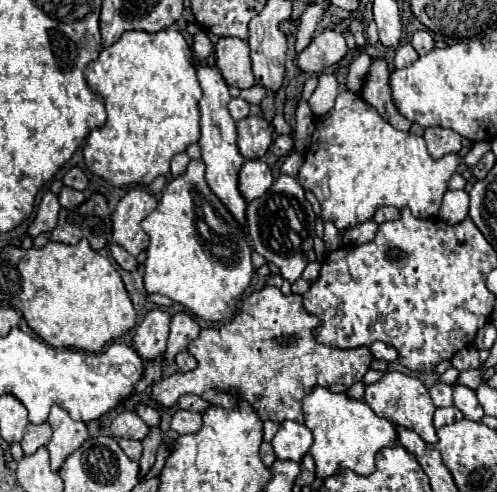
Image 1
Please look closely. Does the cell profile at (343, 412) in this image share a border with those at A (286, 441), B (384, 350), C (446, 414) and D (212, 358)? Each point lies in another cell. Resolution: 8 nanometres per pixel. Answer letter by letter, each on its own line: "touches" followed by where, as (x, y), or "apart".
A: touches (311, 433)
B: apart
C: apart
D: touches (310, 391)

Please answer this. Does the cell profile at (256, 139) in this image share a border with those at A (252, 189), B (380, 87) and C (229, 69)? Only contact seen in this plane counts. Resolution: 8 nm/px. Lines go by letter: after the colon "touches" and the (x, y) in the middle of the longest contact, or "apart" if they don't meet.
A: touches (252, 158)
B: apart
C: apart

